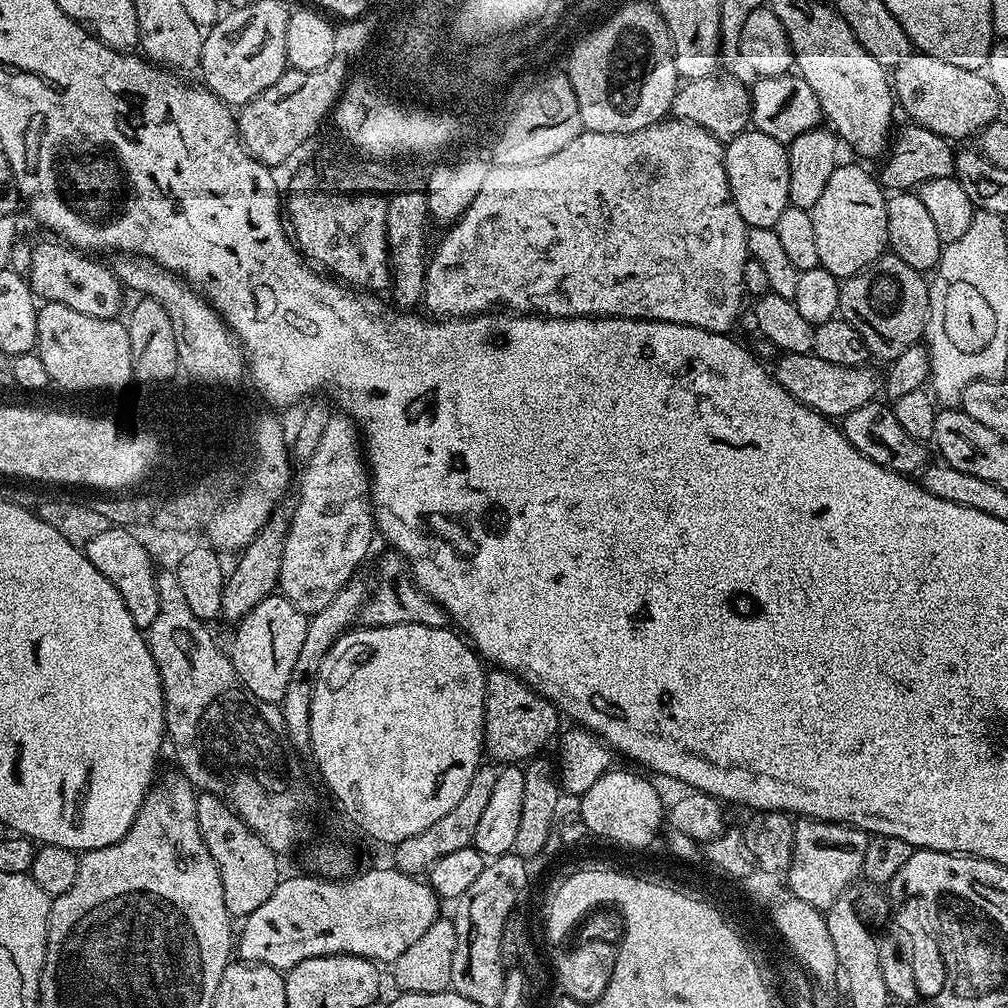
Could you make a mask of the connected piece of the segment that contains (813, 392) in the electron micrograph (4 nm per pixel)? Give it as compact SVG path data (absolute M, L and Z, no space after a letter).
M789 352L779 357L781 360L774 367L776 380L784 389L808 408L829 418L842 418L850 414L850 410L858 410L858 406L866 406L877 399L878 376L869 366L859 368L847 368L838 366L834 362L826 362L822 358L813 356L811 352L806 354L794 354Z

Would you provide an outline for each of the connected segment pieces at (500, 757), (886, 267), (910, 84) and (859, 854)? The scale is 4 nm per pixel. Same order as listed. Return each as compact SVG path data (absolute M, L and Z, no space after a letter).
M503 670L487 673L484 682L484 752L492 755L500 766L516 766L533 759L561 731L561 713L539 696L529 684L523 684L514 674Z
M885 254L841 283L839 315L858 330L873 357L891 362L921 343L928 317L928 286L922 273L906 266L902 258Z
M913 51L894 69L890 79L899 111L901 108L911 123L945 136L950 142L975 137L1001 119L1000 95L983 71L962 70L960 66L950 66L950 62L942 62L942 58Z
M800 818L795 821L792 834L792 861L786 871L788 888L793 897L810 906L826 910L843 892L849 891L864 870L869 833L849 824L835 824L829 820Z

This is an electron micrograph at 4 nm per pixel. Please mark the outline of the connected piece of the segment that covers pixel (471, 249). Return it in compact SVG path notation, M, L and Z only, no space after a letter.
M665 118L659 124L651 124L642 130L634 130L633 132L590 132L582 130L578 134L578 138L574 138L574 142L570 142L570 146L562 146L562 150L558 150L558 154L550 154L550 158L542 158L538 162L530 162L529 164L497 164L493 163L488 169L486 179L482 181L482 190L478 190L478 195L474 197L474 202L470 202L470 206L460 215L459 220L455 221L447 229L448 232L444 236L444 241L436 248L436 253L431 253L430 259L426 264L424 273L424 298L423 307L428 307L432 312L445 312L448 318L468 318L473 314L484 314L495 304L509 304L511 311L516 314L539 314L541 316L621 316L622 318L630 318L631 320L661 320L662 322L674 322L675 324L685 324L686 326L694 326L702 330L710 330L711 332L731 333L733 330L732 323L740 316L740 303L746 300L744 291L744 283L742 282L742 270L746 266L746 262L750 258L748 255L748 225L744 223L742 214L738 214L738 210L732 201L730 194L730 186L726 178L726 170L724 169L724 149L725 145L715 140L709 132L702 130L702 126L691 124L685 120L677 120L675 118Z

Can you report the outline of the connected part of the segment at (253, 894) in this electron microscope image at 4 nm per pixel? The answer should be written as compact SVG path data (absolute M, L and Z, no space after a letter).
M200 792L196 797L196 813L198 826L202 830L202 838L220 868L222 878L222 894L226 898L226 910L234 918L249 916L279 886L282 873L277 853L262 842L262 838L228 805L225 800L211 796L208 792Z

